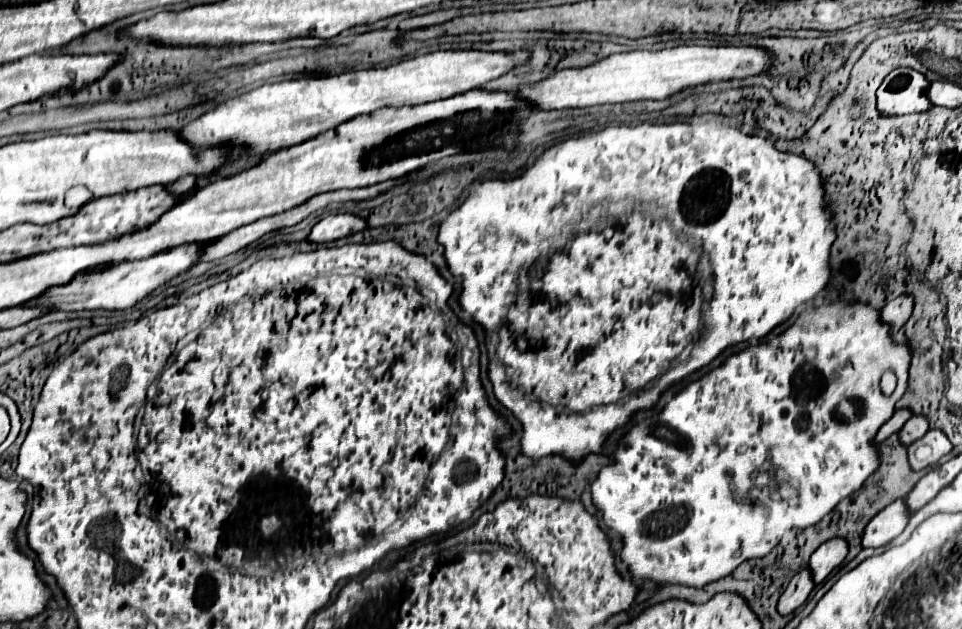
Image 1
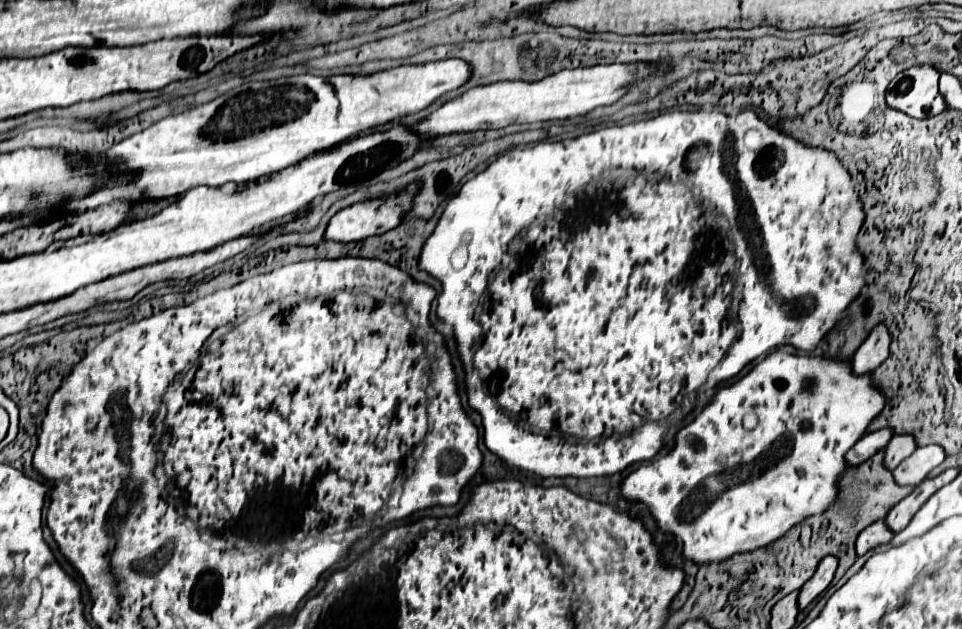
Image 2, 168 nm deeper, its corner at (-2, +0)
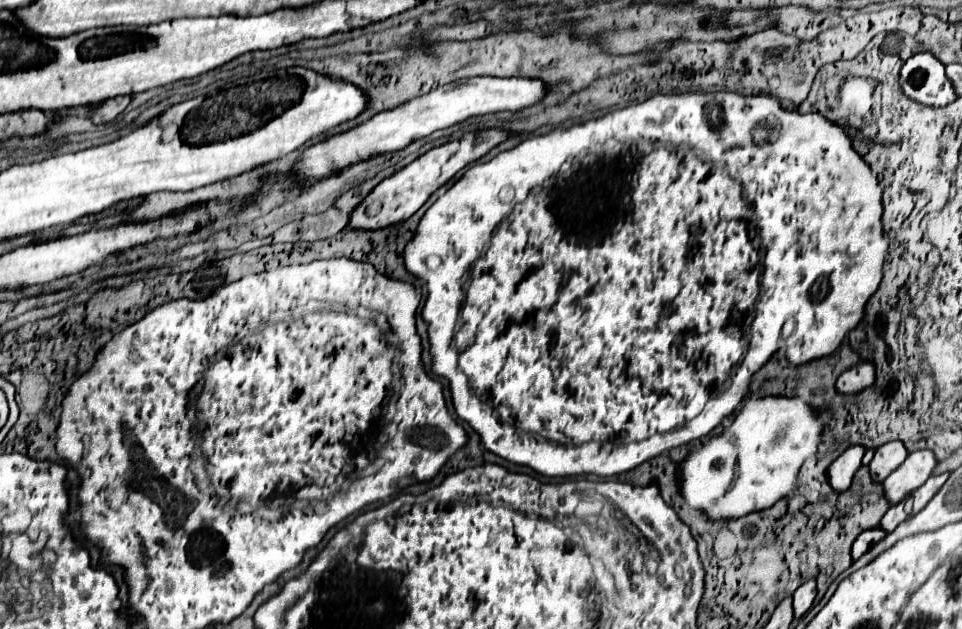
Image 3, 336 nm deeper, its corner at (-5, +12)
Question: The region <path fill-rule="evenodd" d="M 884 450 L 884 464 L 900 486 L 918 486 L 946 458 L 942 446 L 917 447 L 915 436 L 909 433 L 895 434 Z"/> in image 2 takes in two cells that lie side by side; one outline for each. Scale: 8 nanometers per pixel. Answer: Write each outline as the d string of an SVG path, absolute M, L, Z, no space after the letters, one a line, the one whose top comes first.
M895 434L884 449L884 464L886 468L894 471L894 469L903 462L903 460L906 460L908 456L912 455L912 452L916 450L916 447L916 440L913 434Z
M938 444L916 447L911 456L903 460L892 474L900 486L918 486L929 473L944 462L946 452Z

